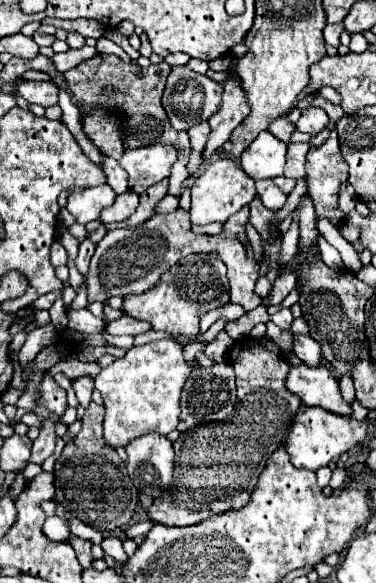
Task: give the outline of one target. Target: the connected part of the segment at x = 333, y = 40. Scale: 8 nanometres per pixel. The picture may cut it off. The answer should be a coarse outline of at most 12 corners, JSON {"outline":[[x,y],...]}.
{"outline":[[343,23],[327,25],[323,29],[325,41],[339,47]]}

